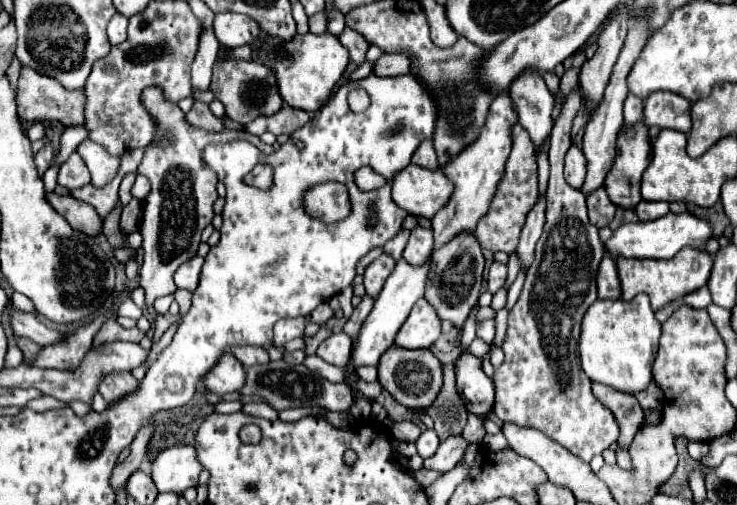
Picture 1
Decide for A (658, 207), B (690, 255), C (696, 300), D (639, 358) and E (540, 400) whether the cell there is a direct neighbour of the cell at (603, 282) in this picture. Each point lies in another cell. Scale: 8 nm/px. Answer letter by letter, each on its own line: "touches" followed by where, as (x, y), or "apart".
A: apart
B: touches (619, 278)
C: apart
D: touches (609, 299)
E: touches (596, 276)

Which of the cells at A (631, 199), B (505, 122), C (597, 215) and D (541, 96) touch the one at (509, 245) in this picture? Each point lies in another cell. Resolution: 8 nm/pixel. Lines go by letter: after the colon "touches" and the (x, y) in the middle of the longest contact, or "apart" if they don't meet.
A: apart
B: touches (500, 180)
C: apart
D: touches (528, 133)

